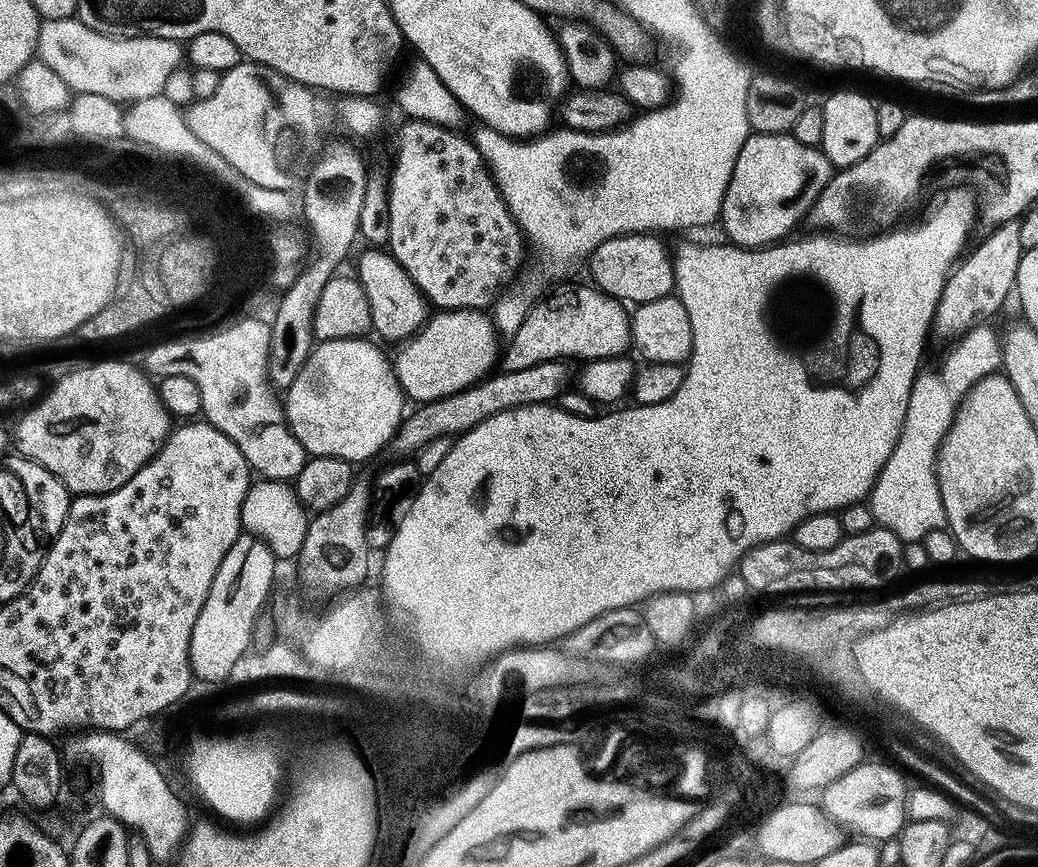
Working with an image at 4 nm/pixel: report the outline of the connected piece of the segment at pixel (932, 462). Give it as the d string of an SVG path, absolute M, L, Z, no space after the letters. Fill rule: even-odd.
M979 324L967 329L953 344L945 356L940 370L936 373L926 372L918 374L912 384L911 396L907 402L906 418L903 419L902 430L890 458L886 458L886 466L882 466L880 477L876 479L870 493L870 507L873 521L879 527L890 530L902 542L920 542L931 531L947 525L948 519L944 513L943 500L936 478L936 455L940 451L940 444L952 425L956 412L965 394L982 377L990 374L988 368L988 330L987 325Z

